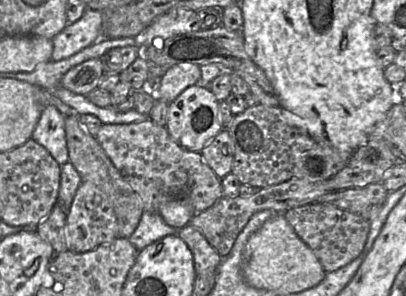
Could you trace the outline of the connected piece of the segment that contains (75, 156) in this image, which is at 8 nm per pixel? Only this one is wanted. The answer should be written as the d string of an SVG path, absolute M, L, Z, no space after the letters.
M65 116L65 133L69 161L73 164L83 181L89 181L104 191L109 197L118 225L118 236L128 238L136 229L144 211L142 202L129 183L122 177L105 153L95 136L90 135L79 123L78 116Z

